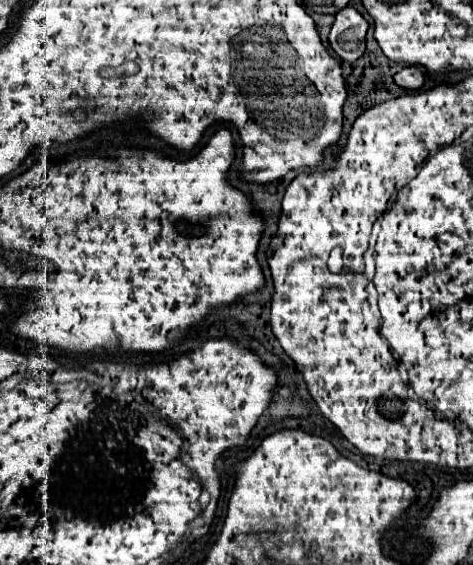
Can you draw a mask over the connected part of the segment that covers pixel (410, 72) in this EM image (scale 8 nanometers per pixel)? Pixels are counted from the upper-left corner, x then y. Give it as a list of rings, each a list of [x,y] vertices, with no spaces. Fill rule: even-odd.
[[[404,67],[394,75],[394,81],[402,89],[420,89],[424,85],[424,73],[418,67]]]

